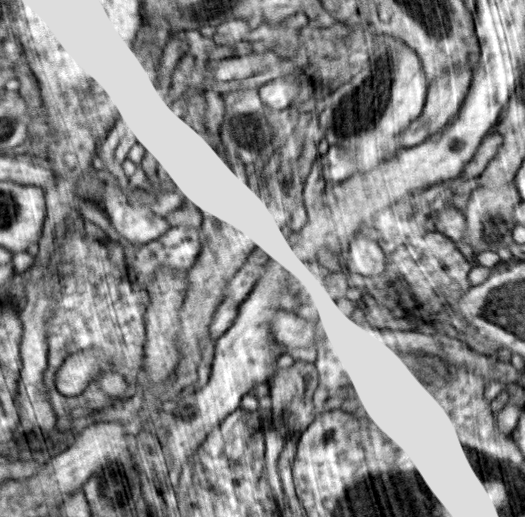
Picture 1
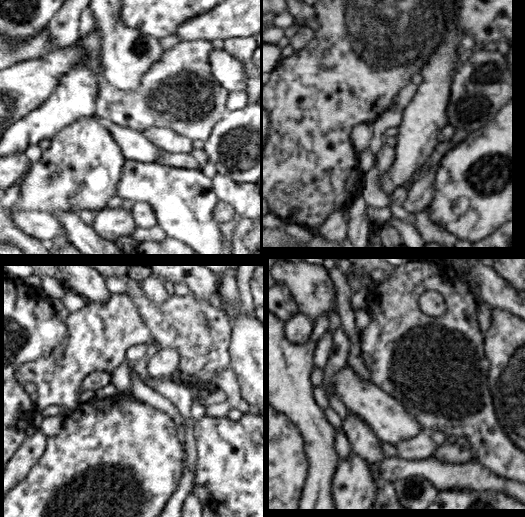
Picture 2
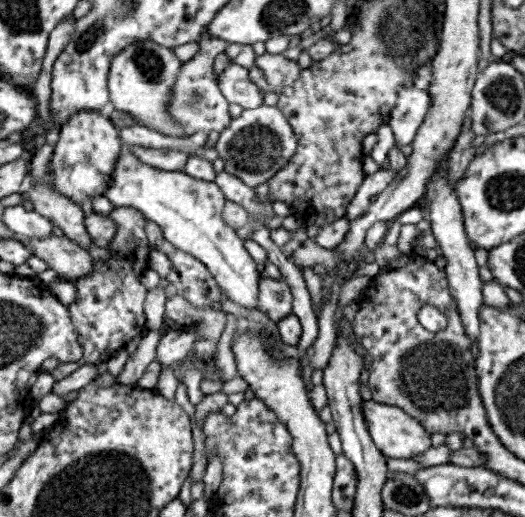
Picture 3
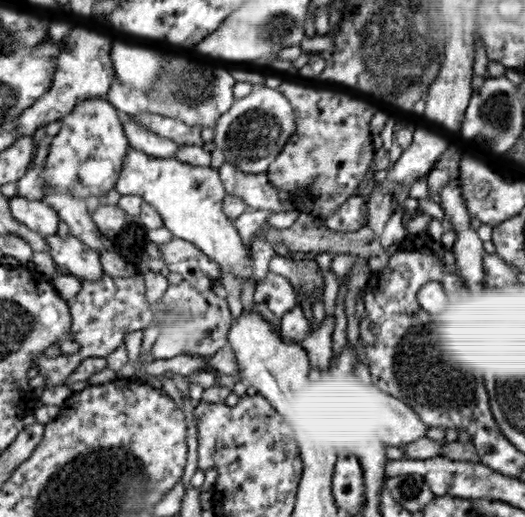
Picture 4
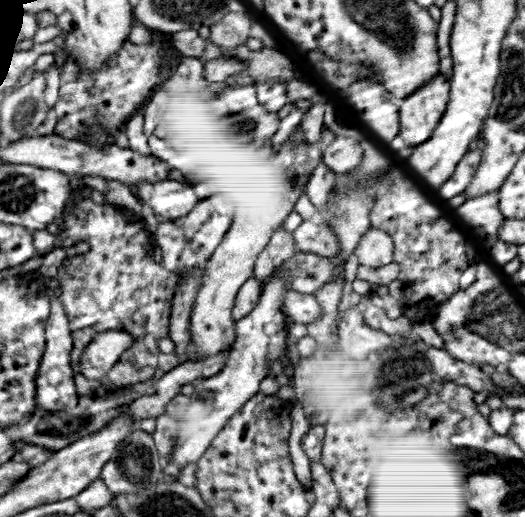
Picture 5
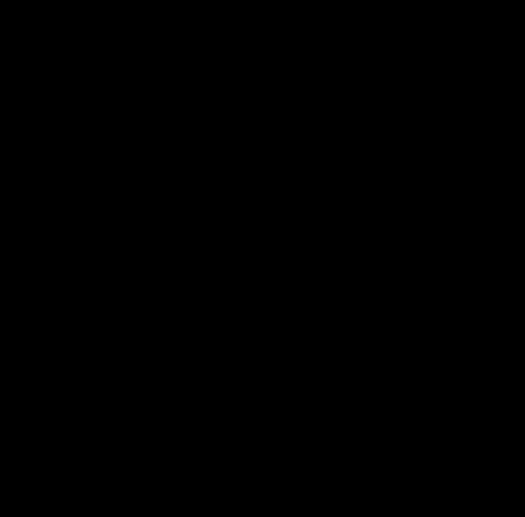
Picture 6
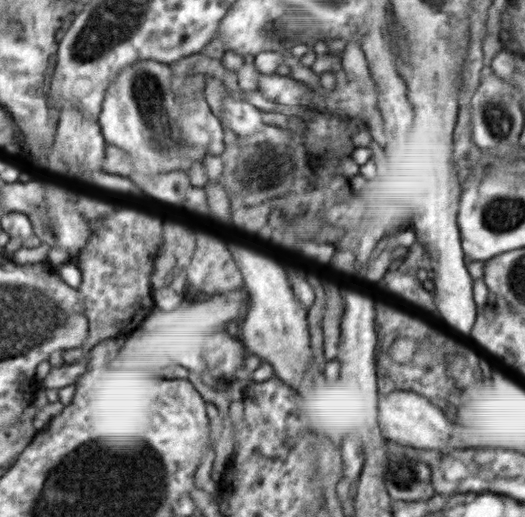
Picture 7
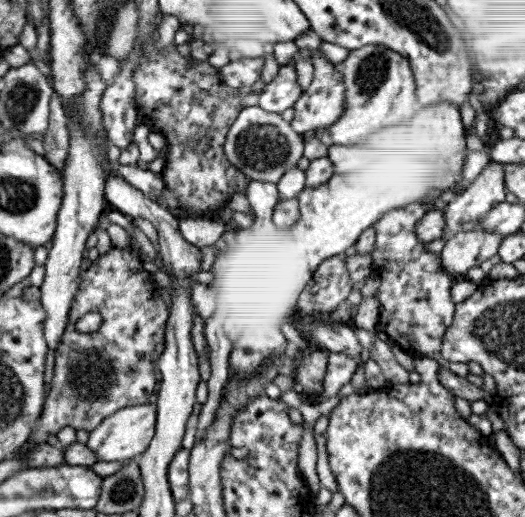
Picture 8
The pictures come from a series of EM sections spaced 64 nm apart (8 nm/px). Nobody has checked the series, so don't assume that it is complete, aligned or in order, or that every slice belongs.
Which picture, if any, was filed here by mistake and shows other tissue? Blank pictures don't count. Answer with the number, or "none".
none

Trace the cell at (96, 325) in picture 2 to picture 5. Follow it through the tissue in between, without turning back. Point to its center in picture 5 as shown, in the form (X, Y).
(420, 211)

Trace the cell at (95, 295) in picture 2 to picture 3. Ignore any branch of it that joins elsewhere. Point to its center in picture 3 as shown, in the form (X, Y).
(60, 254)

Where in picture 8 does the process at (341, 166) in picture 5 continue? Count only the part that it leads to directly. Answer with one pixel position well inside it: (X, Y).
(346, 159)

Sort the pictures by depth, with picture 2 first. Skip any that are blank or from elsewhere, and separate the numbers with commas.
2, 4, 3, 8, 7, 1, 5

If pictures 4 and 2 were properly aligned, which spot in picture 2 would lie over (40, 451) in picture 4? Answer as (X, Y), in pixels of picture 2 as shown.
(42, 465)

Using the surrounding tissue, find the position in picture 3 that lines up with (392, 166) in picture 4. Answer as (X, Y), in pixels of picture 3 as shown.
(385, 191)

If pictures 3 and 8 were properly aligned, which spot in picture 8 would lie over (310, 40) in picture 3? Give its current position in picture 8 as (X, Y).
(214, 40)

